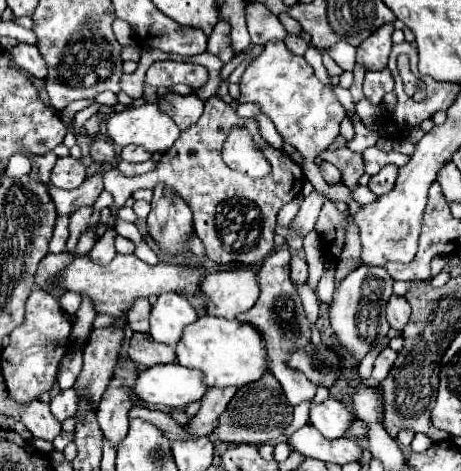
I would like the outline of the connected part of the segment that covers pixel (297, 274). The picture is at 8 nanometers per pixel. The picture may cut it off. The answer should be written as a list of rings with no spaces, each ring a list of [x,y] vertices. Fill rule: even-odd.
[[[298,254],[292,256],[292,278],[296,282],[306,282],[308,280],[308,266],[306,266],[306,260]]]

